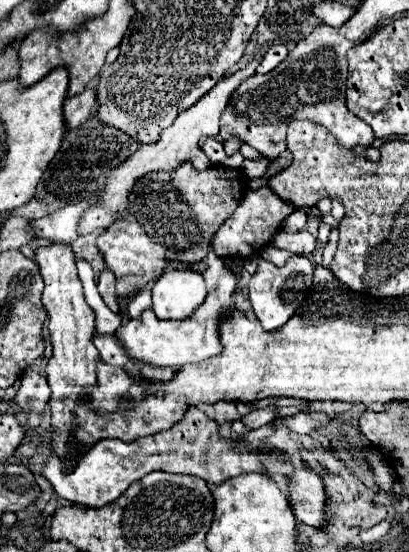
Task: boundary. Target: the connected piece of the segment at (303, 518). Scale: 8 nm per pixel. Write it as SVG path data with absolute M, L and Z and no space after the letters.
M311 468L293 470L293 474L287 478L287 486L291 508L297 520L311 528L325 528L329 518L325 516L327 494L321 478Z

